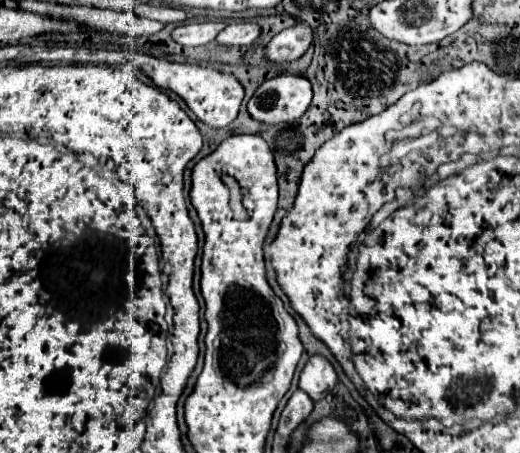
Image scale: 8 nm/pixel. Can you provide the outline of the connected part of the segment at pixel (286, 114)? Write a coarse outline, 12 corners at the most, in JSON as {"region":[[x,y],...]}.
{"region":[[300,75],[264,81],[248,101],[252,119],[296,121],[312,101]]}

